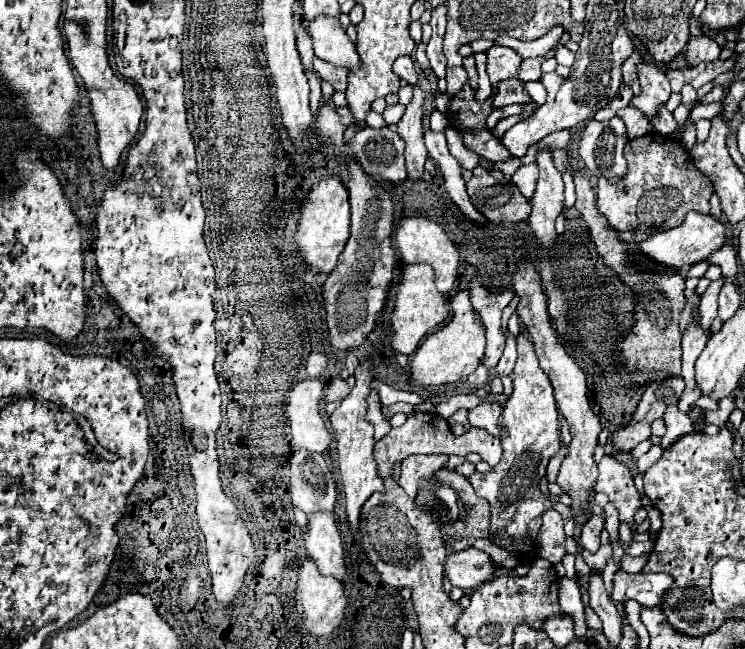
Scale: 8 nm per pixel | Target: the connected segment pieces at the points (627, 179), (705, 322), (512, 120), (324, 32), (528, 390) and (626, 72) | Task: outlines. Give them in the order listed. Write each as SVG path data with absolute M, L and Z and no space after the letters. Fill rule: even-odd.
M659 133L631 139L625 147L625 159L625 177L615 183L599 177L597 183L597 207L613 229L659 233L683 223L687 211L699 211L705 215L709 213L713 183L691 163L689 153L679 139Z
M719 277L717 281L711 281L709 289L701 295L699 313L701 313L701 327L705 329L707 337L711 337L711 323L717 317L717 295L719 295L723 283L725 283L725 277Z
M512 115L512 116L503 118L491 130L491 133L494 137L502 138L502 136L507 130L509 130L512 126L514 126L516 123L518 123L521 120L522 119L520 115Z
M319 17L309 25L309 35L313 39L315 57L327 59L333 65L345 65L349 71L361 69L361 59L357 55L355 43L347 37L337 17ZM355 61L357 67L349 65Z
M525 335L517 337L517 355L519 357L513 371L515 389L501 415L501 425L505 427L501 437L503 459L489 473L475 471L469 481L475 493L491 503L491 533L501 535L497 543L507 551L515 551L521 557L527 557L533 551L533 543L523 543L521 539L527 533L531 539L535 539L541 527L541 513L551 509L551 501L539 489L539 479L543 477L549 459L559 451L561 435L553 385L547 373L539 367L535 347Z
M633 51L631 57L623 63L623 81L633 89L635 95L639 95L641 91L641 85L639 85L639 79L637 79L637 67L643 63L643 57L639 51Z

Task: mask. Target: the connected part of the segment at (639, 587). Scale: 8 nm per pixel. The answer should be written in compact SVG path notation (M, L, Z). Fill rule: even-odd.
M617 571L613 579L613 603L635 599L643 607L659 607L671 591L673 579L669 573L625 573Z

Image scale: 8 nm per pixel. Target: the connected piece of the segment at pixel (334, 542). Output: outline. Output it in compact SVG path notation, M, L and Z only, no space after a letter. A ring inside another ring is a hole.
M331 513L309 515L309 533L305 535L305 547L309 557L317 563L323 575L331 575L339 581L345 581L345 551L343 539L337 529L337 523Z

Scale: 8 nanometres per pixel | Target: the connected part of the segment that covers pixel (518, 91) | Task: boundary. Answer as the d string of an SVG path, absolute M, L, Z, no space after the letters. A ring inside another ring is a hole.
M516 78L501 81L494 93L493 107L503 107L509 103L527 103L529 93L525 91L523 83Z

